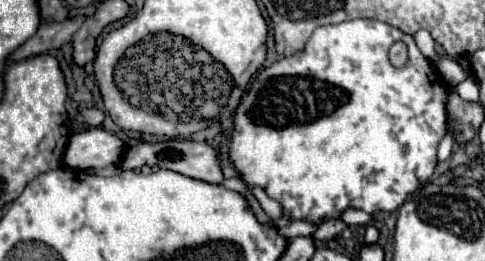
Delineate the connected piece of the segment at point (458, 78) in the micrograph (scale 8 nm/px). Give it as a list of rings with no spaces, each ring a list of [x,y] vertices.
[[[447,55],[437,57],[437,69],[439,69],[439,73],[443,75],[443,79],[445,79],[449,85],[453,85],[453,87],[455,87],[457,83],[461,83],[463,79],[469,77],[469,73],[465,73],[465,71],[457,65],[457,61],[451,59],[451,57],[447,57]]]

